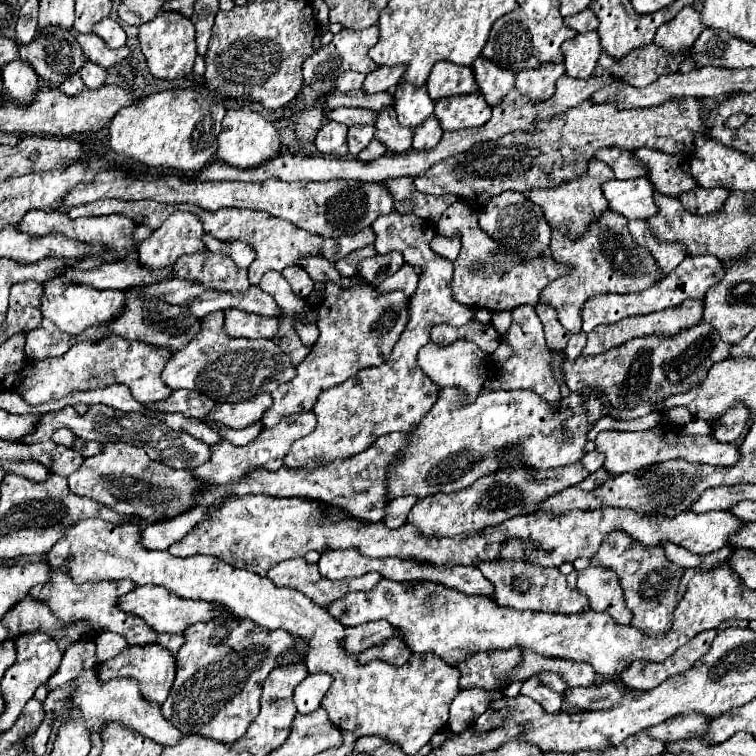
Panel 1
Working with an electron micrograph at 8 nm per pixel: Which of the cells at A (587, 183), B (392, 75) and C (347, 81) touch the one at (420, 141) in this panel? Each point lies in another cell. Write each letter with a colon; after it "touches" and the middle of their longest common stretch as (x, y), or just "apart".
A: apart
B: apart
C: apart

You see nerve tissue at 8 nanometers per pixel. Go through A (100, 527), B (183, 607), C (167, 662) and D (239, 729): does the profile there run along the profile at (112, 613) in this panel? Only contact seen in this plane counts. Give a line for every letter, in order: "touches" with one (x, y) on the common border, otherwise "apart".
A: touches (93, 580)
B: touches (139, 616)
C: touches (156, 644)
D: touches (182, 643)

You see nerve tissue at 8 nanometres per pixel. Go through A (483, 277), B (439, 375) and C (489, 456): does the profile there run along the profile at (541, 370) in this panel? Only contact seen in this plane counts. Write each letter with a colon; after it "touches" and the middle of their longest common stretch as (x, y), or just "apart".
A: touches (522, 305)
B: touches (487, 376)
C: touches (530, 390)

